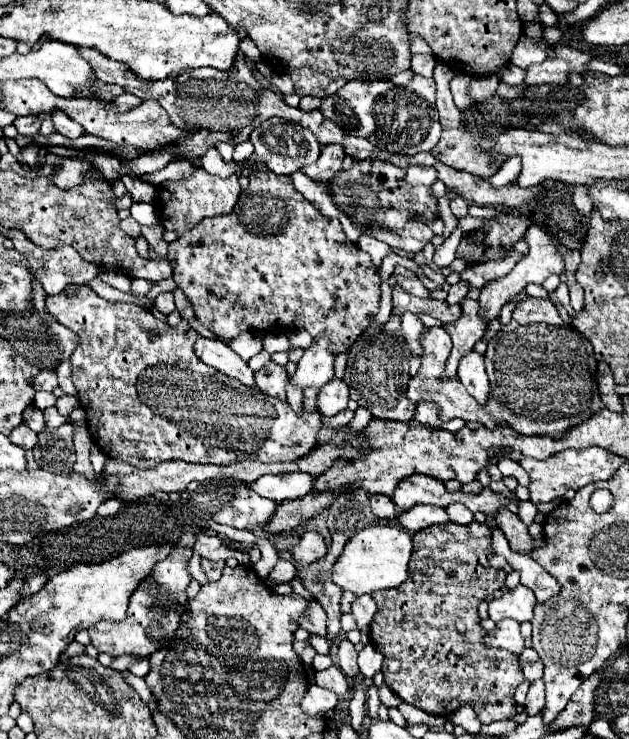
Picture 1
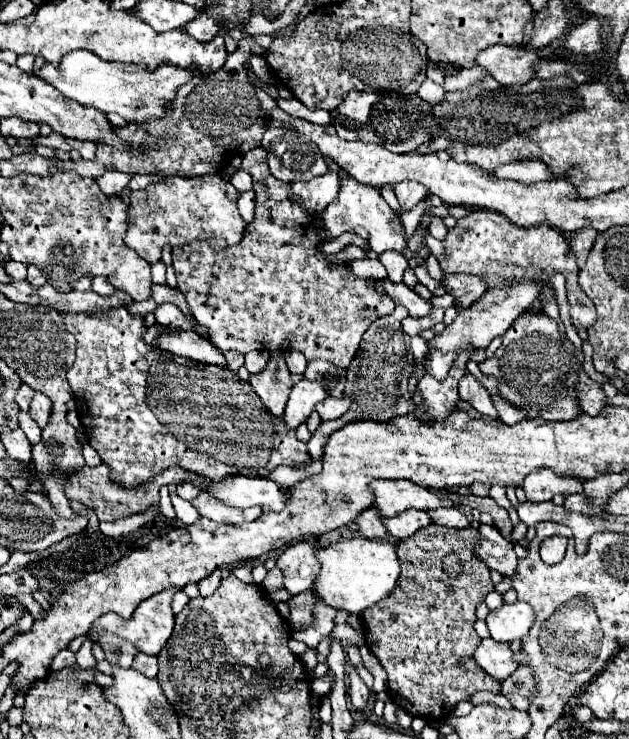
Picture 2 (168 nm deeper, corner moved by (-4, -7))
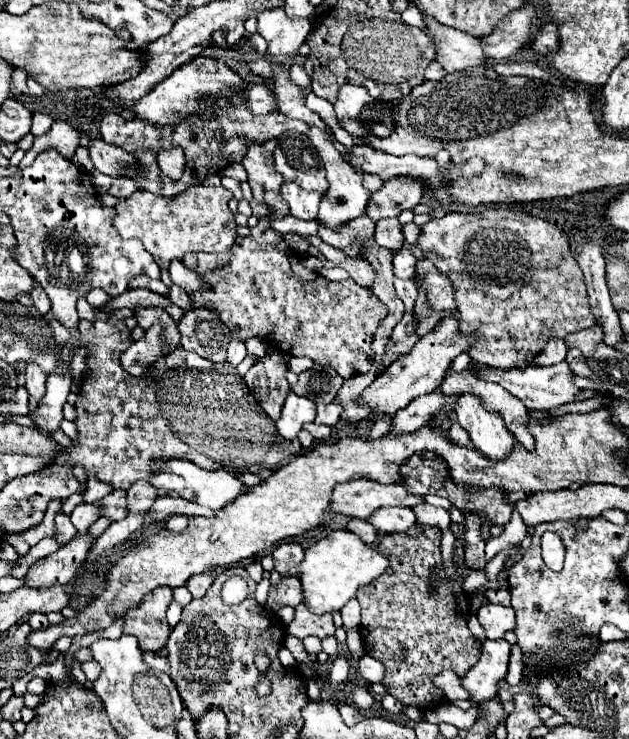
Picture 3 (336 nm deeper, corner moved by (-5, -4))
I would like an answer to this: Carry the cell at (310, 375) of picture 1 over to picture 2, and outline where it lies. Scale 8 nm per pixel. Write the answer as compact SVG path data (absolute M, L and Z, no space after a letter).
M303 378L301 382L297 382L289 394L289 402L285 408L285 422L289 428L297 428L301 422L305 422L309 418L309 414L313 412L315 404L325 400L327 388L321 380L307 380Z

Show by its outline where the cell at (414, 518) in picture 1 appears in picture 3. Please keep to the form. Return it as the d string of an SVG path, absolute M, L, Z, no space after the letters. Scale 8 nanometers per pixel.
M380 507L370 515L368 523L372 523L378 533L394 533L412 527L416 523L416 515L408 507Z

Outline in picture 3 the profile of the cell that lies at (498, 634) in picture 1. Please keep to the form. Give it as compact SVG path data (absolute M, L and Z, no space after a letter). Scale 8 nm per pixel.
M504 639L484 641L478 663L460 679L472 703L484 703L496 697L496 683L506 677L510 659L510 643Z

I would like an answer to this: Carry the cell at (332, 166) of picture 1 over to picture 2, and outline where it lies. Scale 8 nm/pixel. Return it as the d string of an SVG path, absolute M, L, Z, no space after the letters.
M335 172L321 174L309 182L293 182L291 184L291 198L305 206L309 214L319 214L337 198L339 190L339 176Z

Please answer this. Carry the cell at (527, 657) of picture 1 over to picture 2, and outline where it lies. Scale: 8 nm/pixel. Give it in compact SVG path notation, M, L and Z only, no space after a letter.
M529 664L519 666L515 674L501 682L501 686L501 692L513 702L517 710L527 710L531 706L531 698L537 694L537 680Z

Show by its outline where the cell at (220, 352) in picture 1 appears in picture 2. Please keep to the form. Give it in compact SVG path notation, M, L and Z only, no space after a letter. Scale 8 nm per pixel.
M189 330L189 332L171 332L159 338L157 342L159 348L191 358L199 364L215 364L215 366L227 366L225 356L221 350L217 350L217 346L213 346L207 338L199 336L197 332Z

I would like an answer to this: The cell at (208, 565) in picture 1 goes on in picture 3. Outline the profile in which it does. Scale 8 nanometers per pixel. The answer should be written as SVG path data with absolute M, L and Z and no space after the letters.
M194 575L194 577L188 579L186 589L192 593L194 599L200 599L200 597L206 595L206 591L208 591L210 585L212 585L212 581L214 581L212 575Z

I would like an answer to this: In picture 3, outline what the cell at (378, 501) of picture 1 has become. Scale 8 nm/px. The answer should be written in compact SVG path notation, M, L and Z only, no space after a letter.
M350 519L350 523L346 525L346 529L352 531L354 535L358 535L368 545L376 543L376 539L378 539L378 533L374 531L374 527L370 527L370 523L362 521L362 519Z

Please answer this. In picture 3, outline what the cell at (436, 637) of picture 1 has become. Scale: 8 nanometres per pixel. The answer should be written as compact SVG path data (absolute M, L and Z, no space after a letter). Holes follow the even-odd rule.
M420 523L408 531L384 535L378 549L382 549L382 553L388 557L390 567L384 571L384 575L364 585L356 595L362 607L360 635L364 641L364 651L384 665L384 677L380 683L400 703L418 705L424 711L436 709L444 703L444 695L430 683L430 679L444 669L452 669L462 677L480 655L474 635L466 625L468 595L460 587L468 569L460 565L462 573L454 581L444 577L440 539L440 527ZM432 571L436 571L440 577L436 591L430 589Z

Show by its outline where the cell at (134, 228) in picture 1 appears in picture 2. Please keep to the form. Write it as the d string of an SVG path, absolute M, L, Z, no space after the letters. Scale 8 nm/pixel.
M219 174L195 178L161 178L157 186L131 194L125 244L137 250L137 254L147 262L161 260L161 248L165 244L183 246L193 240L209 240L215 250L233 246L243 238L247 226L237 210L237 200L239 192Z

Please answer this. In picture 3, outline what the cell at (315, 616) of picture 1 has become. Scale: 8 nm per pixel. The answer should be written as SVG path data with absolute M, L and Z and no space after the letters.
M282 577L280 583L276 587L270 587L268 591L268 599L264 603L264 607L272 613L276 613L278 609L290 605L296 607L302 603L302 587L300 587L300 579L298 577Z

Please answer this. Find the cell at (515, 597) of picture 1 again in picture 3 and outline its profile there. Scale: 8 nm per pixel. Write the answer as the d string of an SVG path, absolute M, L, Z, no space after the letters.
M486 603L478 609L476 613L478 623L484 627L486 631L486 639L502 639L506 631L512 631L516 627L516 615L512 607L504 607L504 605L494 605L494 603Z

